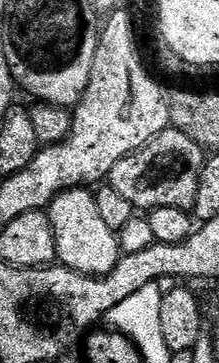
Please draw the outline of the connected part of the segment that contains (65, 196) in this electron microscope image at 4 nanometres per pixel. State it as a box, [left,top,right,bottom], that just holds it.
[49,188,121,276]

